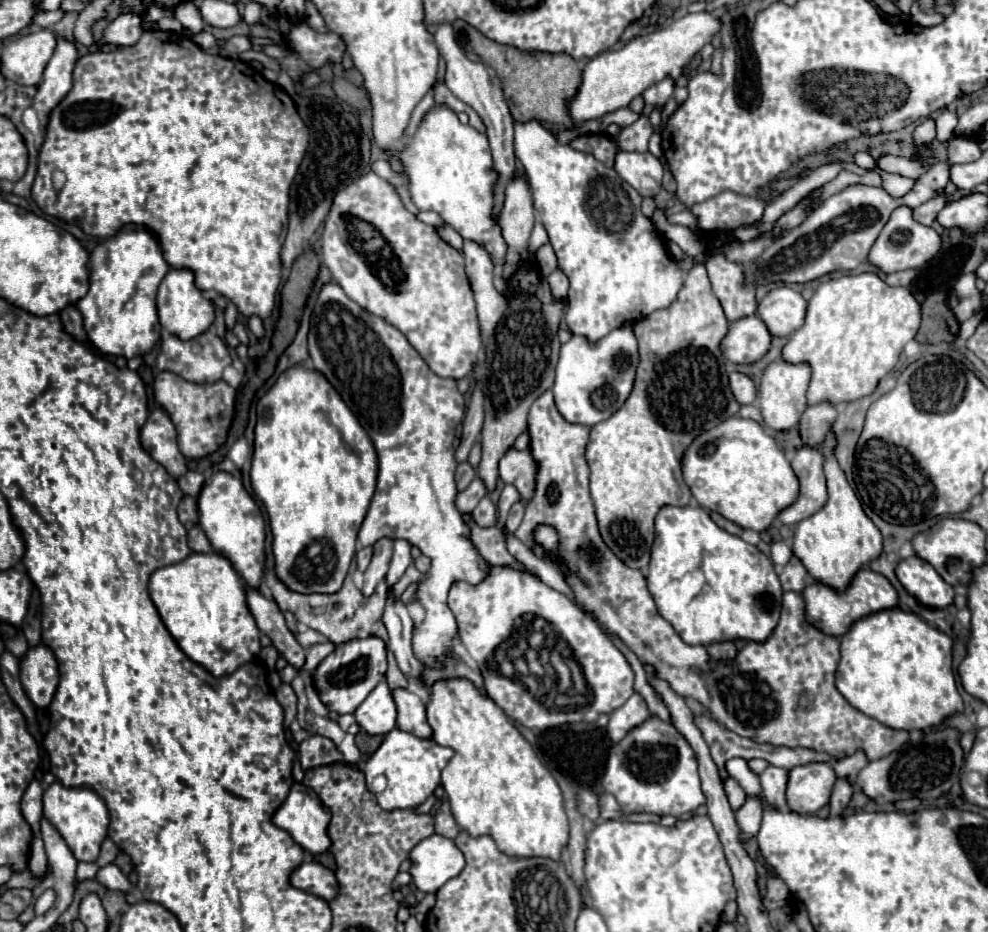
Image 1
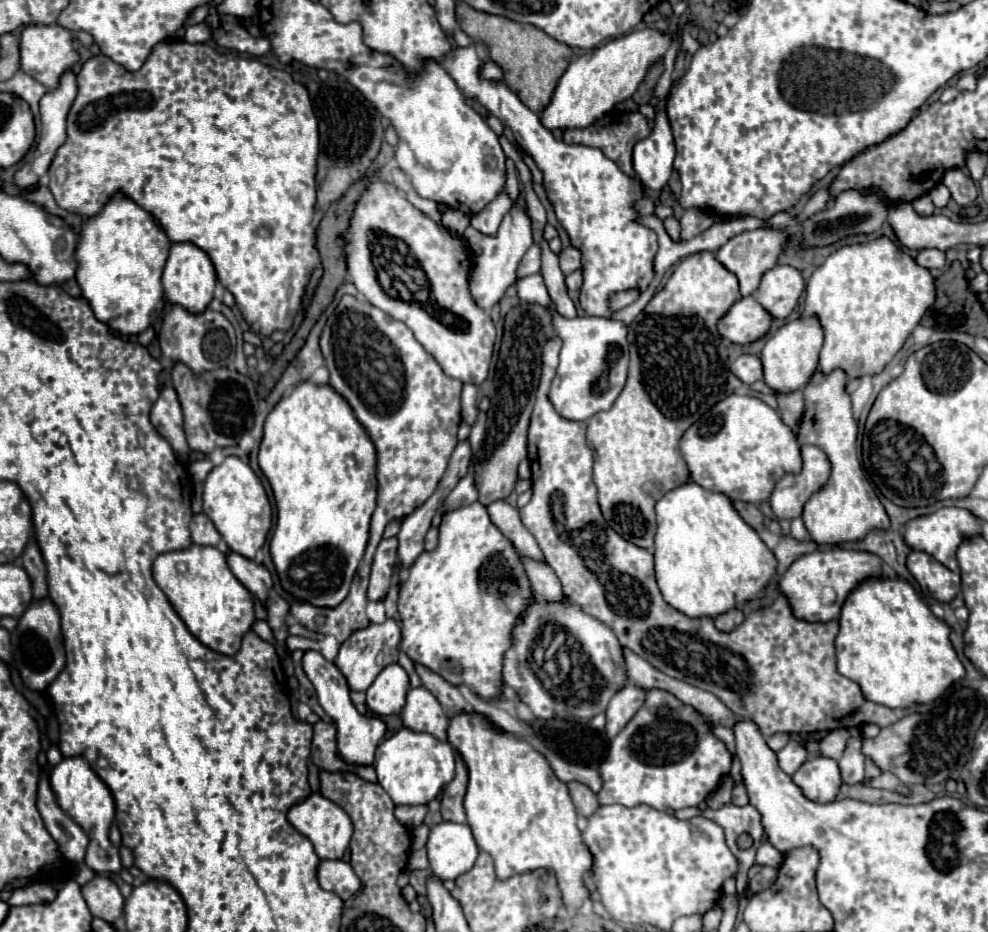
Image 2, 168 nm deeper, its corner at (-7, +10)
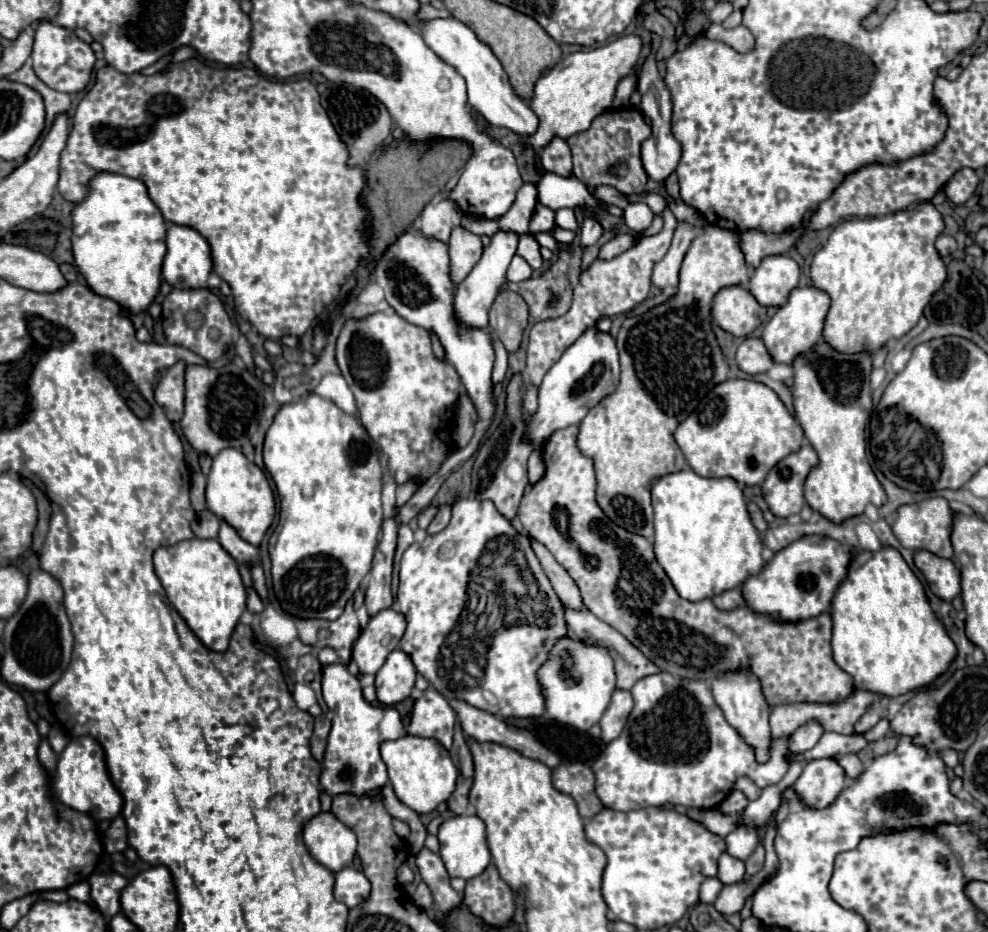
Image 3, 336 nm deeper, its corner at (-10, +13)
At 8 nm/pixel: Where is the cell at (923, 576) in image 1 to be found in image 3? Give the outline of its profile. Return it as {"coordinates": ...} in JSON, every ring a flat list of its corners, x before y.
{"coordinates":[[917,550,915,566,921,570,937,598,951,602,961,592,961,574,951,560,939,558,927,550]]}

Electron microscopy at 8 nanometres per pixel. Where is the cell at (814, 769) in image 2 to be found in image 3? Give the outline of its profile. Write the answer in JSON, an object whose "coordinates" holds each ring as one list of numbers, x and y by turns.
{"coordinates":[[833,758,811,760,805,764,793,790,801,804,809,808,827,808,845,788,845,770]]}

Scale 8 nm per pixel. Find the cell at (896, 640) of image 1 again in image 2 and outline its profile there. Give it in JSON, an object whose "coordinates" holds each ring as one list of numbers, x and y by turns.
{"coordinates":[[868,579,864,583,860,583,846,599,844,603,844,615,840,615,840,633,836,637,836,655,838,655,838,673,856,681,858,685,862,685,862,693,868,701,872,703,878,703,878,705,884,705,884,707,890,707,890,709,906,709,906,707,912,707,914,703,916,705,926,705,926,703,932,703,936,701,948,687,952,687,954,683,958,683,960,679,964,679,964,667,952,647,952,641,950,641,950,627,934,617,934,613,928,609,928,605,916,595,916,591,912,589,910,583,906,581,896,581,896,579]]}

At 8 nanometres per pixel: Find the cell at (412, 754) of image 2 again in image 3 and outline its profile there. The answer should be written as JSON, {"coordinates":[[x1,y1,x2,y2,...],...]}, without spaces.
{"coordinates":[[403,736,393,742,381,744,381,756,389,770,391,786,397,798,415,810,417,814,431,814,435,808,445,802,455,788,457,768,453,766,447,750,431,738,417,738,417,736]]}

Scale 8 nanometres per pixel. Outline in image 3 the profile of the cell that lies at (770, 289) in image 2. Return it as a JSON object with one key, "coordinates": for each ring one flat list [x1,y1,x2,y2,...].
{"coordinates":[[785,254,767,256,749,278,749,292,761,306,779,308,799,284,799,264]]}

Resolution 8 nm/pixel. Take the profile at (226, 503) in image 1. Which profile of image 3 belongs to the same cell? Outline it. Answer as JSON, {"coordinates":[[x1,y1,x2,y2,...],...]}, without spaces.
{"coordinates":[[225,448,213,458,213,466,207,476,207,508,215,516,233,524,239,536,249,540,253,546,259,546,275,518,275,498,263,470,249,462,243,452,235,448]]}

